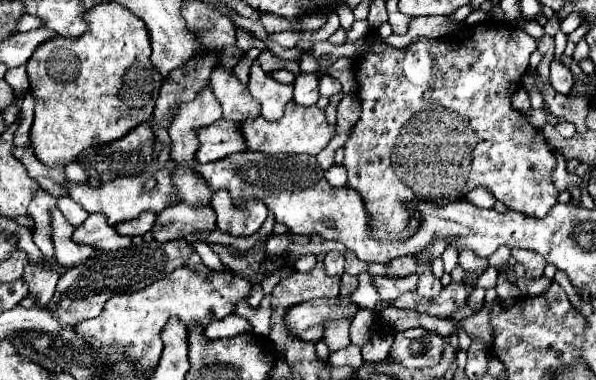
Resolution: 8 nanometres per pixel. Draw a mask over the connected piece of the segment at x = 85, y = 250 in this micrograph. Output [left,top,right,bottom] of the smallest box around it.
[51,208,93,268]

